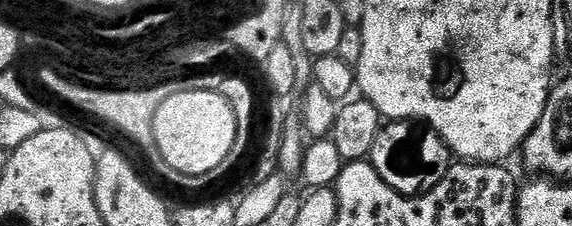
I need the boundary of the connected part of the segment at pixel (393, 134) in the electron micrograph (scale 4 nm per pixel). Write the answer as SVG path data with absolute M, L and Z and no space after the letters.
M393 120L381 127L373 140L370 163L374 170L398 194L403 196L420 196L423 192L434 190L442 178L446 178L448 169L454 163L451 150L434 129L420 122L411 120Z

